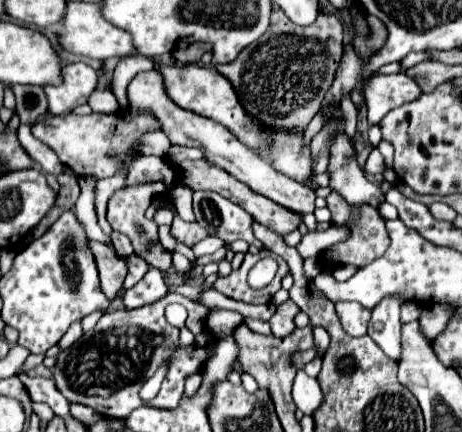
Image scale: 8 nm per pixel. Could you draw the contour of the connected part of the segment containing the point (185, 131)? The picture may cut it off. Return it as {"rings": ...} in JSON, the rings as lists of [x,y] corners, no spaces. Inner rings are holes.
{"rings":[[[157,70],[139,72],[129,82],[127,100],[129,100],[129,106],[137,112],[151,112],[151,116],[157,118],[157,122],[161,124],[161,130],[167,134],[171,144],[199,148],[209,162],[227,170],[231,176],[235,176],[237,180],[247,184],[257,194],[271,198],[275,204],[279,204],[299,216],[305,216],[315,210],[315,204],[313,204],[315,190],[313,188],[307,188],[307,186],[283,176],[281,172],[273,170],[273,166],[265,158],[261,158],[259,154],[249,150],[245,144],[241,144],[231,134],[231,130],[227,130],[223,124],[217,124],[217,122],[207,120],[203,116],[195,116],[193,112],[187,112],[187,110],[171,104],[171,100],[167,100],[167,92],[163,92],[163,76],[159,76]]]}

